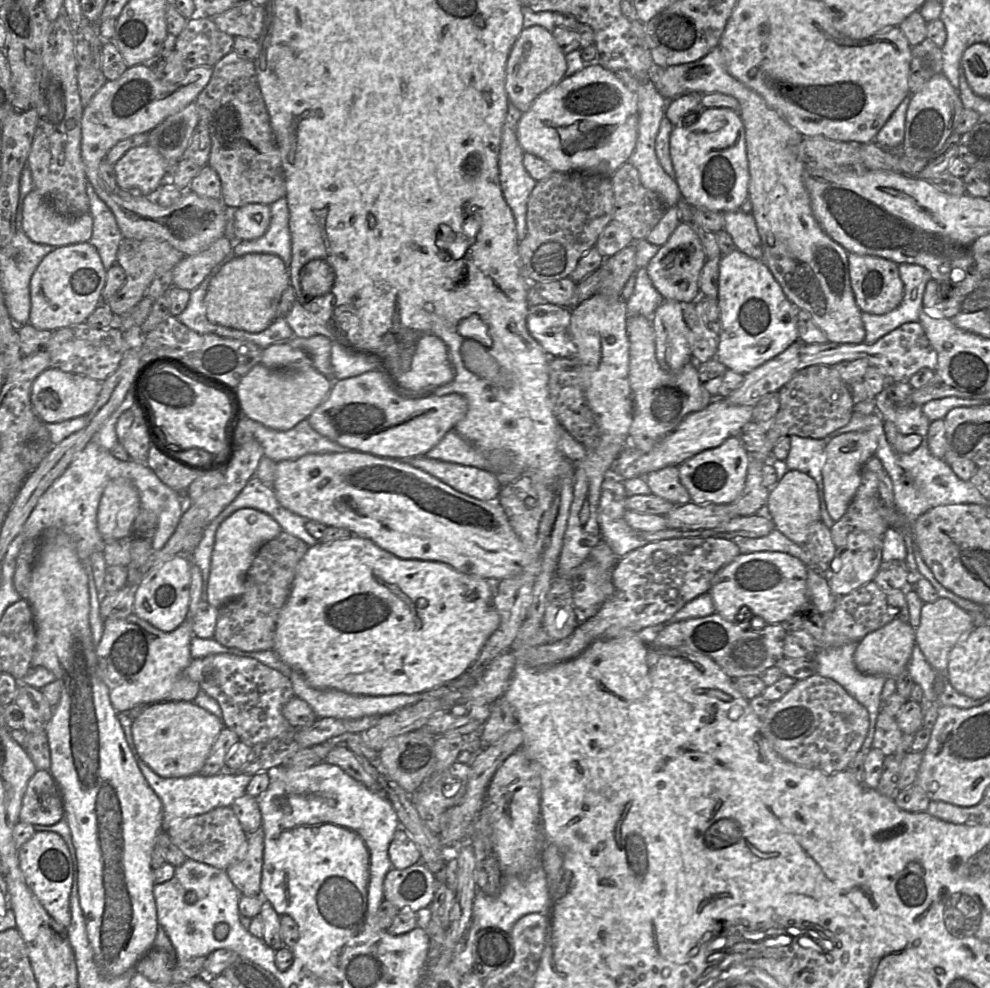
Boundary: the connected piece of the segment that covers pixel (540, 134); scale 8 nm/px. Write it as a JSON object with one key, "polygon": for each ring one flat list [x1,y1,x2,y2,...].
{"polygon":[[596,61,541,93,530,108,523,112,517,125,517,139,524,152,547,162,555,172,594,173,611,177,628,162,638,135,637,96,629,90,616,73]]}

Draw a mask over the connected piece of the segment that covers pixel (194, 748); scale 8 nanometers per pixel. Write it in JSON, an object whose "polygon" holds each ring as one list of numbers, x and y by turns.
{"polygon":[[167,701,148,705,134,717,131,726,139,756,150,769,164,778,199,774,223,728,220,718,194,704,194,701]]}

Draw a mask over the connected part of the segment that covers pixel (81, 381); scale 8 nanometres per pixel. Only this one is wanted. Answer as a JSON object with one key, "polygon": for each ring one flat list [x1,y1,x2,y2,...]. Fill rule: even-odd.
{"polygon":[[48,368,33,381,30,390,30,402,33,411,43,423,60,423,86,416,97,401,101,384,102,382,82,375]]}

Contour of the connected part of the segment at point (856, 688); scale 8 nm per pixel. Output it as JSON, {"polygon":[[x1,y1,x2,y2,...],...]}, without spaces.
{"polygon":[[848,643,840,647,829,647,818,649,814,654,813,660,817,665,817,673,820,676,830,678,840,684,852,697,862,704,869,714,869,729,866,738,861,746,861,751,870,751,875,732,876,719,881,710,881,690,885,683,886,676,869,675,860,672,854,663,854,652,858,643]]}

